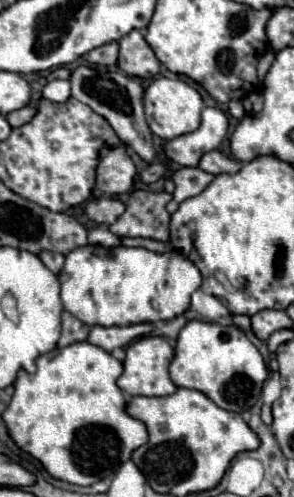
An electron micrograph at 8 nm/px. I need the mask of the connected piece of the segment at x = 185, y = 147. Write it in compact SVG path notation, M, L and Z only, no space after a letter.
M204 107L202 125L192 133L170 139L166 143L166 155L182 167L196 167L204 153L218 149L226 133L228 133L226 113L218 107Z

